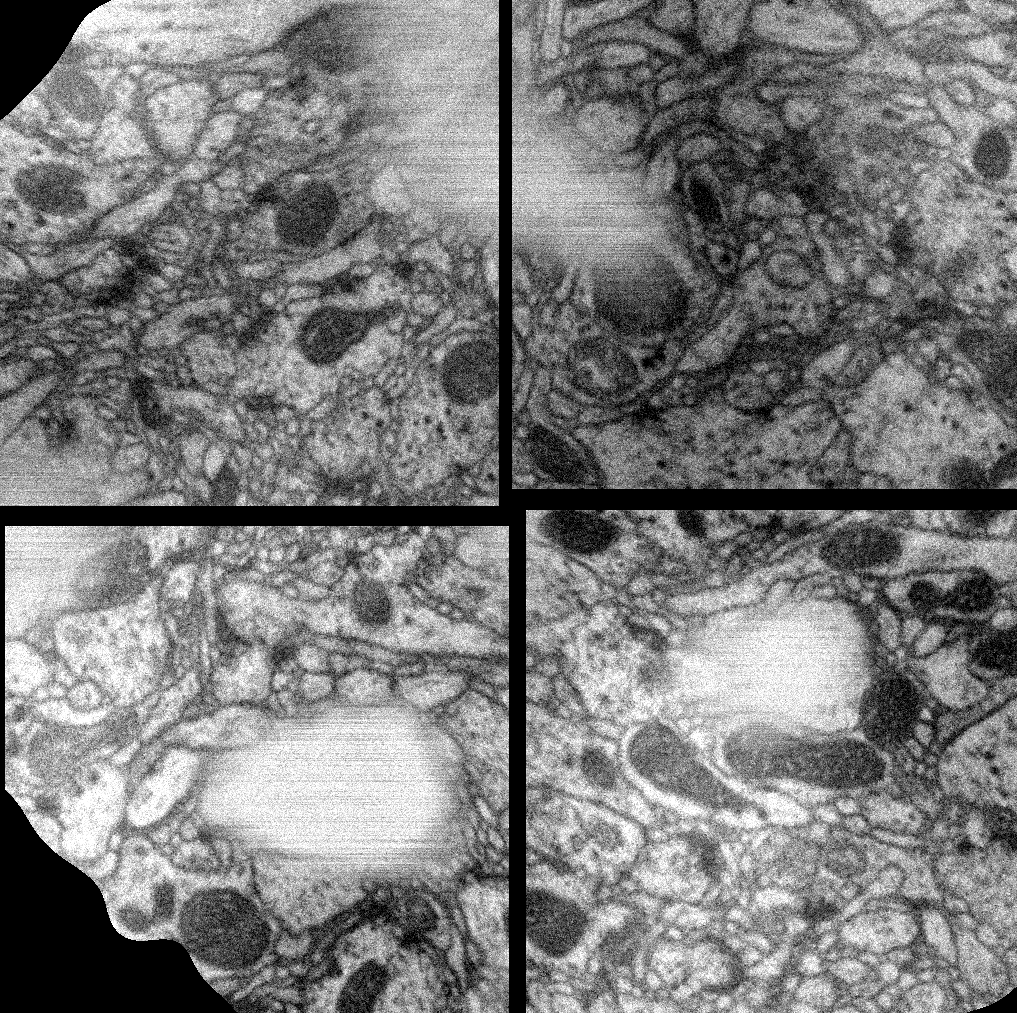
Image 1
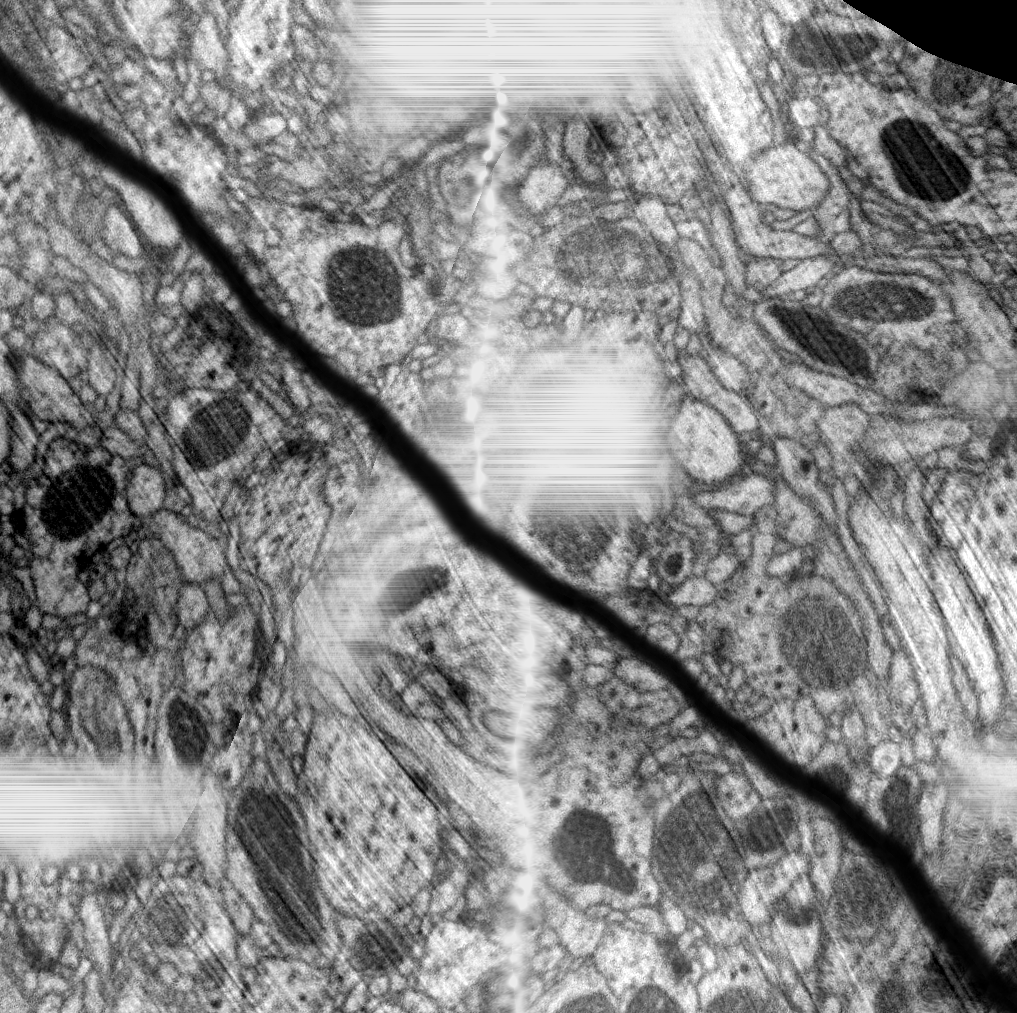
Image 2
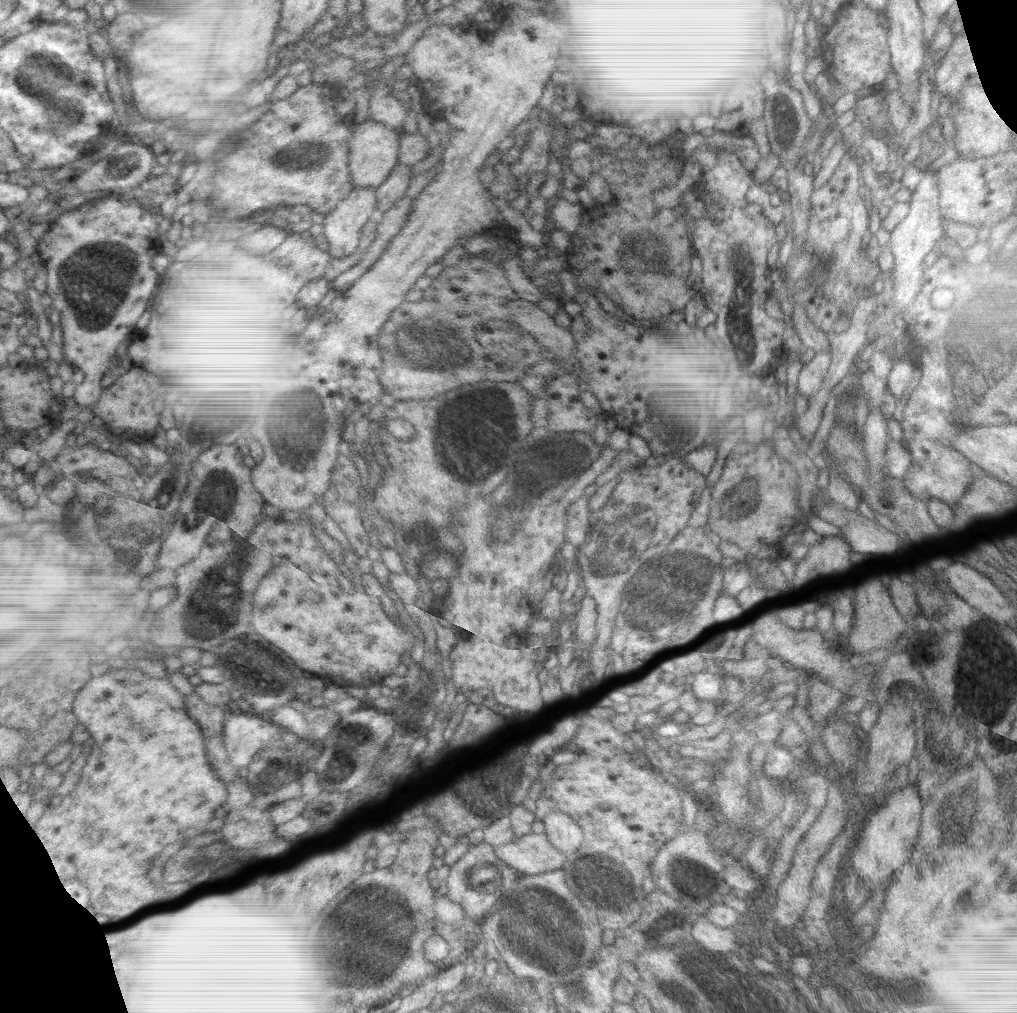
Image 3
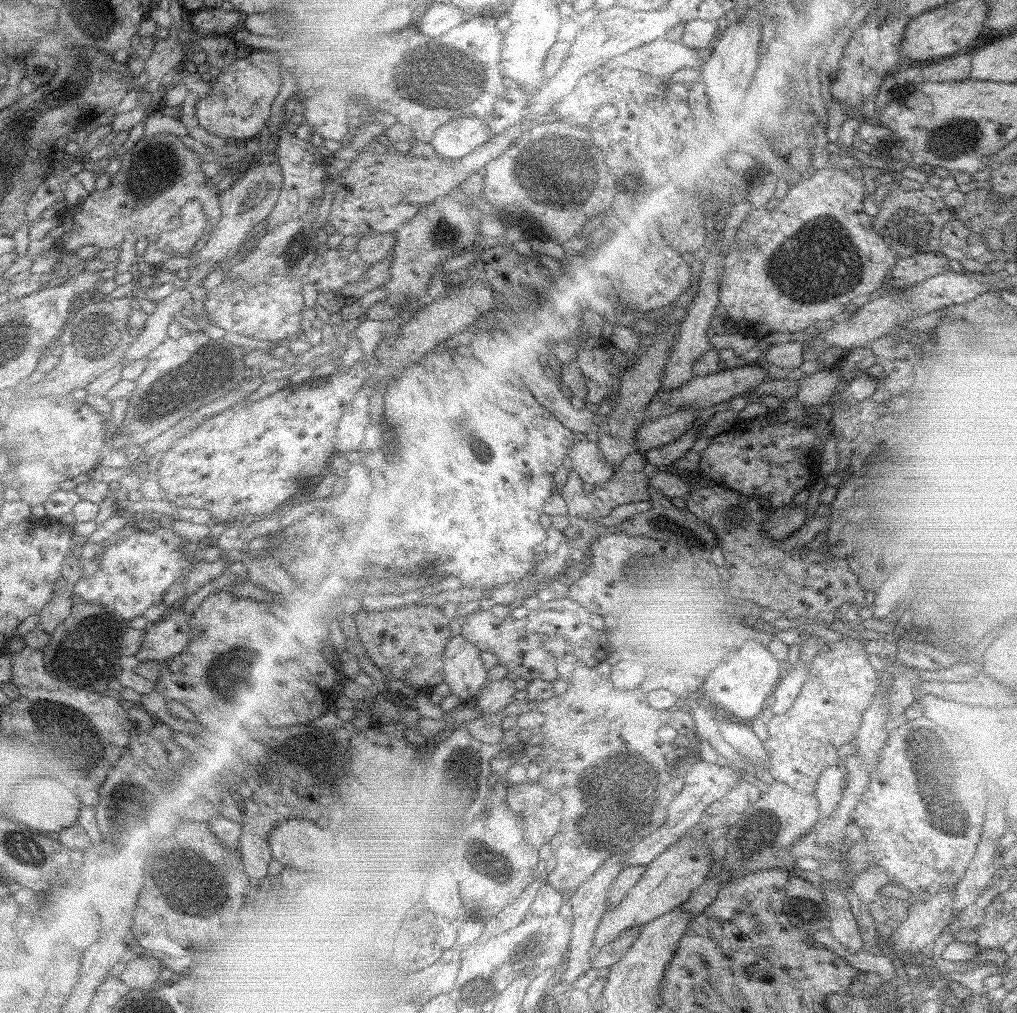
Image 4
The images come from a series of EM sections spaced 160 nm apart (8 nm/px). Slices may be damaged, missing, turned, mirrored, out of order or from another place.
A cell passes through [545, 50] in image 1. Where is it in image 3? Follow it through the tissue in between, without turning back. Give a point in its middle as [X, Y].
[864, 534]

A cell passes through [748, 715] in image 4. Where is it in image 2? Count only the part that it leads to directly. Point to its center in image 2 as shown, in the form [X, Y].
[699, 441]

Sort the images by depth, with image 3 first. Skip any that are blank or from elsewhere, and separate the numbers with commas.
3, 1, 2, 4

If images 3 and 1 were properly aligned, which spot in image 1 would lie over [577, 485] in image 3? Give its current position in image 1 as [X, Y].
[577, 435]

